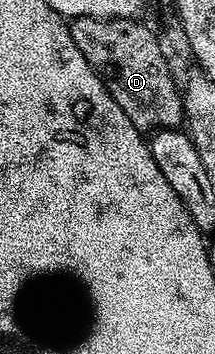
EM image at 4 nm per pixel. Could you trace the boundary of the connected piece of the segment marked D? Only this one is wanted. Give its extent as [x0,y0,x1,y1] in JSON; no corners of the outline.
[69,17,184,135]

